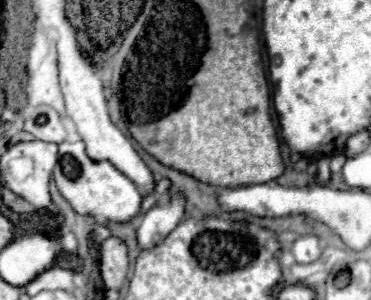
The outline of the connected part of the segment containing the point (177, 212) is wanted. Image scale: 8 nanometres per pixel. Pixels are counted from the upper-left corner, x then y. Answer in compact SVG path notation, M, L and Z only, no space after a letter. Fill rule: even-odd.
M172 195L166 205L156 203L150 211L146 211L138 227L138 247L152 249L160 245L184 217L184 203L186 199L182 195Z

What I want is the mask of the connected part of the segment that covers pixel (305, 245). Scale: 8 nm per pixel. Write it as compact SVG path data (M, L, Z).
M302 235L292 243L292 255L296 263L312 263L322 255L322 245L316 235Z

